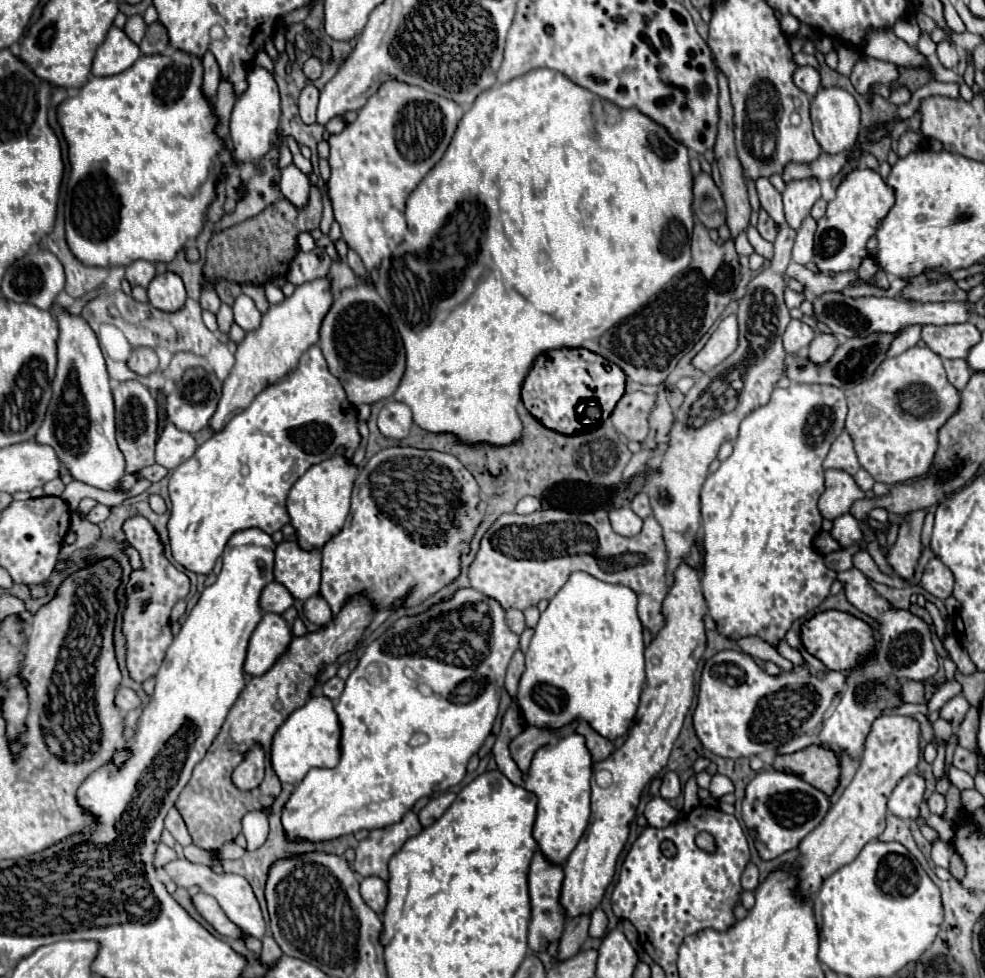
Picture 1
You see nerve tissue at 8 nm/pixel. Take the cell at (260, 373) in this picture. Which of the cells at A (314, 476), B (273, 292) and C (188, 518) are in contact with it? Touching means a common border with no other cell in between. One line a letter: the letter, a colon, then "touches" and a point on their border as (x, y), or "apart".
A: apart
B: touches (278, 303)
C: touches (267, 386)

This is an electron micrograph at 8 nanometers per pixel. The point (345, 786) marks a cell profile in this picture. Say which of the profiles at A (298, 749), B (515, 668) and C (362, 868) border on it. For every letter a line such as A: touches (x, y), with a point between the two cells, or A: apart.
A: touches (339, 748)
B: touches (506, 668)
C: touches (391, 824)

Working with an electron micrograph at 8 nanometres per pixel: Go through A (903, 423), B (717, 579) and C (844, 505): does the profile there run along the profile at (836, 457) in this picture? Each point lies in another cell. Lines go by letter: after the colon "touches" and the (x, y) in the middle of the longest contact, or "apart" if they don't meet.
A: touches (853, 447)
B: touches (829, 449)
C: touches (840, 470)

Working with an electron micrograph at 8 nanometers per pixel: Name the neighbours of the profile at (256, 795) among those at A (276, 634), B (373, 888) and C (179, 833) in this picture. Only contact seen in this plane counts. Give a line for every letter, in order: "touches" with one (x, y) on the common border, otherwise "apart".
A: touches (276, 660)
B: apart
C: touches (184, 824)

